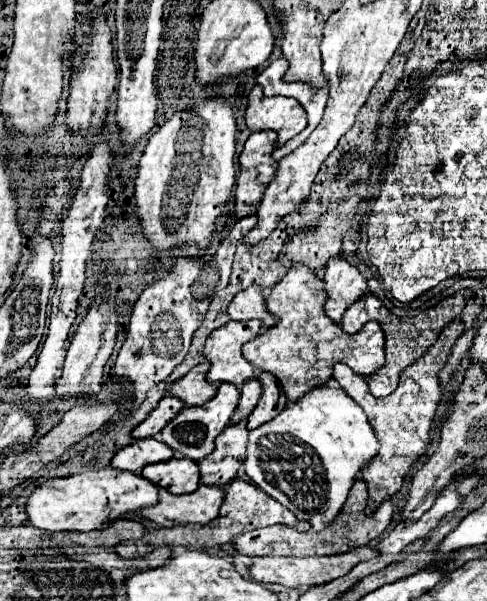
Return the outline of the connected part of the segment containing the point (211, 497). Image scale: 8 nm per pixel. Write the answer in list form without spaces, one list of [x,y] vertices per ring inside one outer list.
[[[200,484],[196,492],[184,496],[176,496],[160,488],[160,502],[156,506],[150,506],[150,510],[140,510],[140,516],[164,528],[184,524],[208,524],[218,516],[222,500],[222,486]]]

